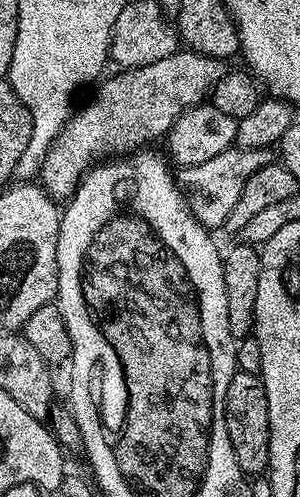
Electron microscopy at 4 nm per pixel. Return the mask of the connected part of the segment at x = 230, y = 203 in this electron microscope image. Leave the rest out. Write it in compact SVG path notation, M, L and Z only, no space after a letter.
M232 147L221 151L221 155L216 155L205 163L197 163L197 167L182 166L181 188L187 199L187 208L208 231L222 230L229 219L229 211L233 211L237 198L241 196L241 191L245 188L249 175L261 171L261 167L272 164L272 161L271 149Z

